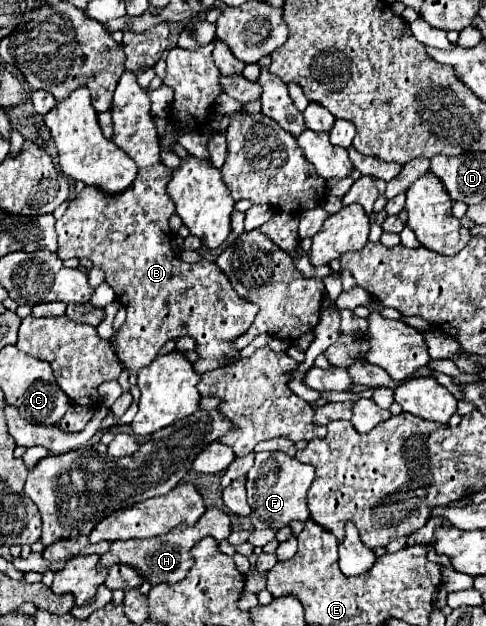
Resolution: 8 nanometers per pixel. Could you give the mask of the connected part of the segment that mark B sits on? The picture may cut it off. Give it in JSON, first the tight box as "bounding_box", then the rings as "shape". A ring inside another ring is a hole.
{"bounding_box":[56,72,258,374],"shape":[[[124,72],[118,88],[114,92],[114,104],[112,104],[112,118],[114,118],[114,136],[112,140],[138,164],[138,176],[134,184],[116,196],[104,194],[102,190],[94,186],[86,186],[80,194],[76,194],[74,200],[70,200],[68,210],[64,216],[56,222],[58,232],[58,256],[60,260],[66,258],[90,258],[96,268],[102,268],[106,272],[106,284],[110,284],[116,292],[116,300],[126,308],[128,318],[124,326],[118,332],[116,340],[116,352],[120,362],[132,370],[138,372],[140,368],[148,366],[156,356],[158,350],[176,336],[190,336],[196,340],[196,352],[198,360],[194,362],[194,372],[204,374],[222,366],[228,366],[240,358],[240,350],[234,348],[234,338],[246,334],[250,324],[254,322],[258,314],[258,306],[242,300],[236,290],[232,288],[226,274],[208,260],[200,260],[196,264],[188,264],[180,260],[178,252],[172,250],[172,238],[174,234],[168,228],[168,220],[174,214],[176,206],[172,198],[166,194],[166,186],[170,182],[170,168],[162,164],[160,158],[160,136],[156,130],[156,124],[150,114],[150,100],[144,88],[138,86],[136,74]]]}

